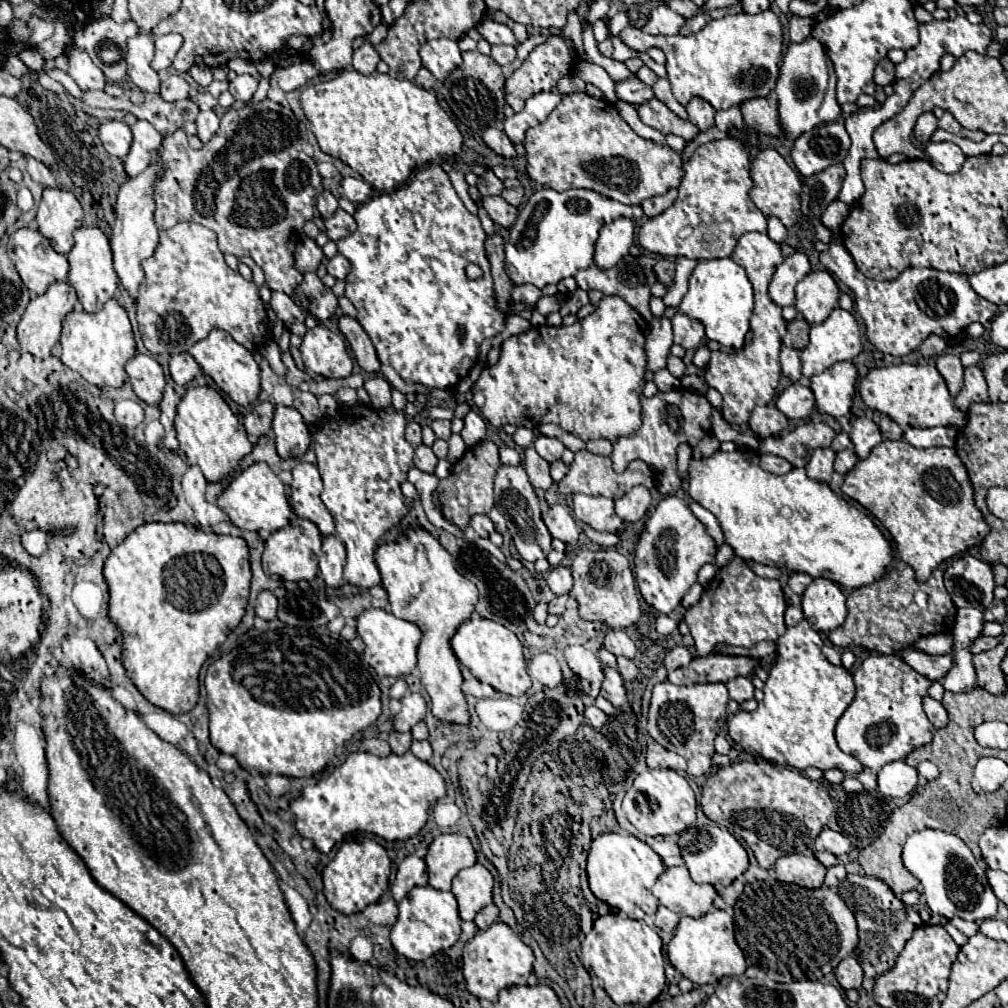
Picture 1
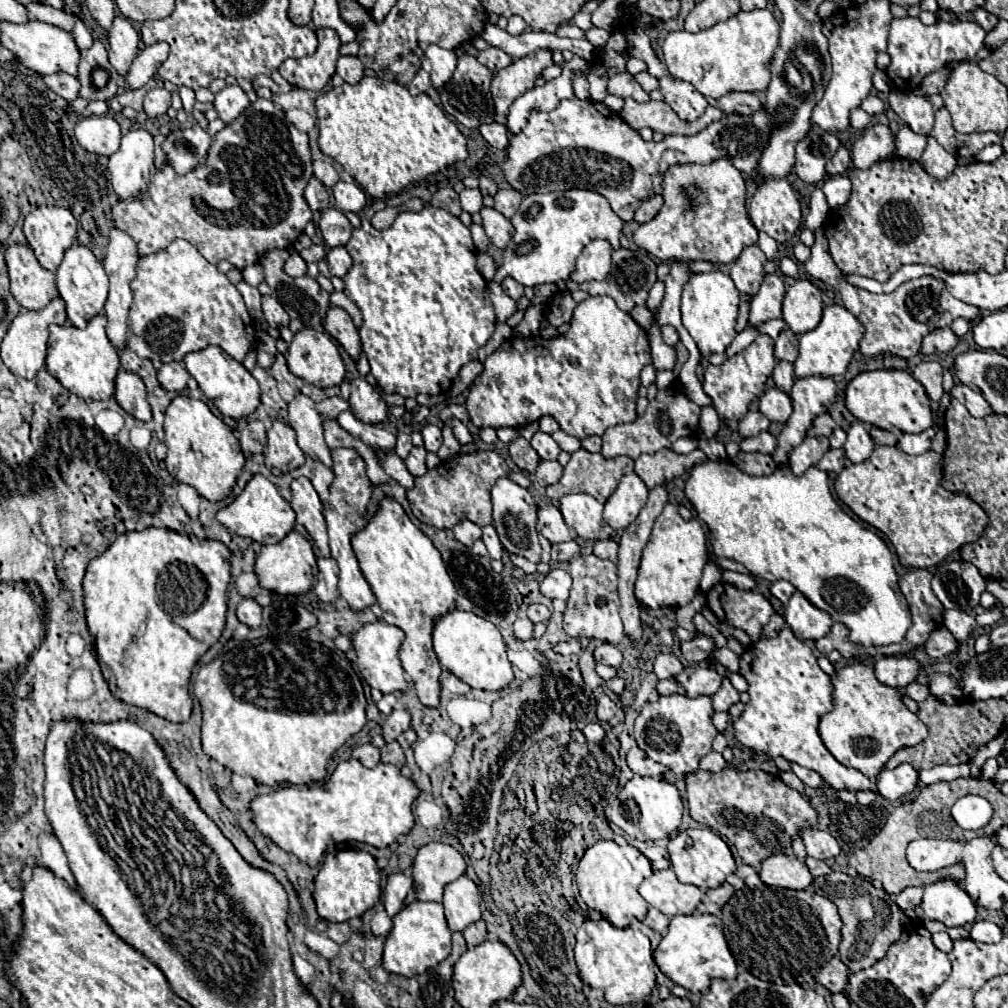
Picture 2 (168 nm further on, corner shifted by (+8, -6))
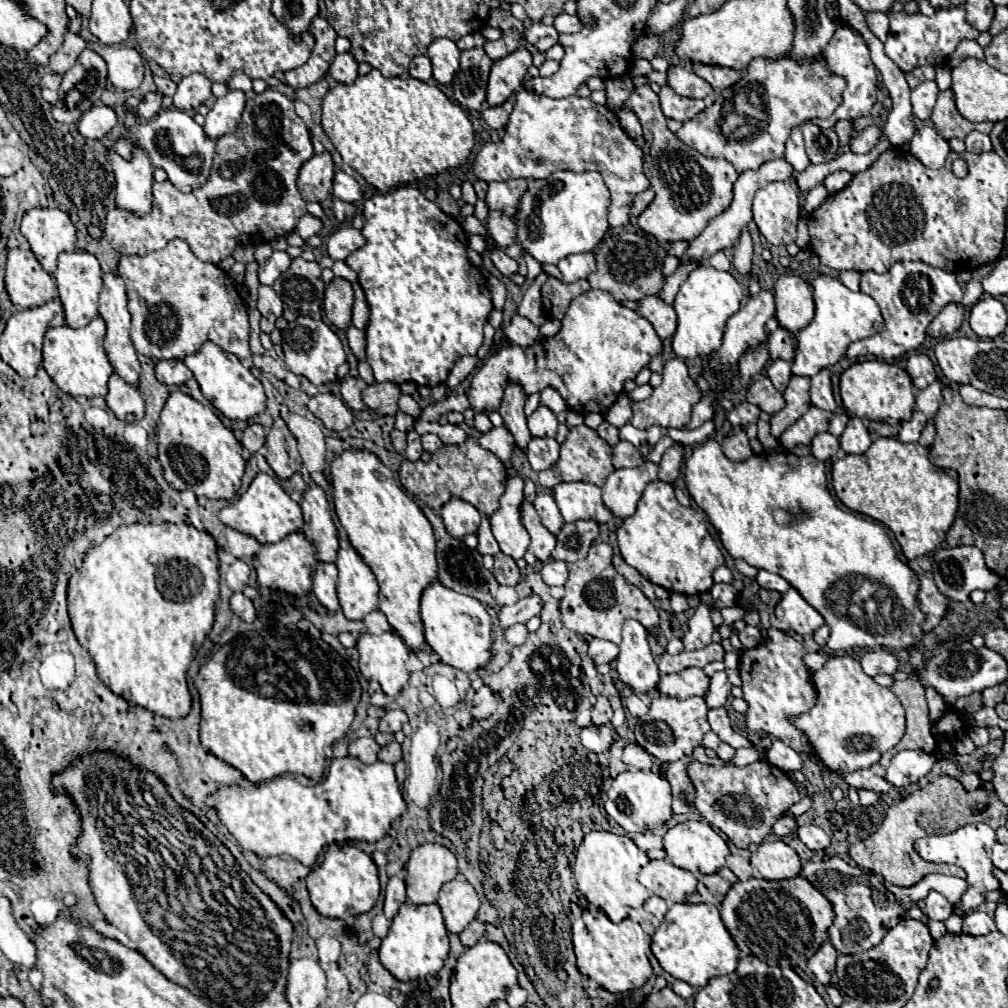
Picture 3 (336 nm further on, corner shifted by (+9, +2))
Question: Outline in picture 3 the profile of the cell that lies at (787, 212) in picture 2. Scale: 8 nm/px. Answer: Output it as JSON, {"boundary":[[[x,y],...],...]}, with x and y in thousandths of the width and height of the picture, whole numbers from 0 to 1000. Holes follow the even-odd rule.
{"boundary":[[[768,180],[750,189],[748,221],[764,243],[782,243],[790,237],[794,195],[786,182]]]}

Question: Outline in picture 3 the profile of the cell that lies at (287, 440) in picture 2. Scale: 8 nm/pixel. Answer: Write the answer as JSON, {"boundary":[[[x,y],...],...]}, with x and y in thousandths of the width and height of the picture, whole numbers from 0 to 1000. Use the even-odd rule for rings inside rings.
{"boundary":[[[274,416],[272,422],[268,424],[264,432],[264,445],[266,445],[264,457],[272,465],[276,475],[286,475],[300,463],[294,434],[286,428],[280,416]]]}

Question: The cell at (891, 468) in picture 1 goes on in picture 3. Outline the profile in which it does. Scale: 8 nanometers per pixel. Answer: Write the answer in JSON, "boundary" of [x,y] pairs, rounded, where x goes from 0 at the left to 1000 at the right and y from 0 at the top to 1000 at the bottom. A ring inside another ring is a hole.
{"boundary":[[[871,434],[871,436],[863,441],[863,445],[861,445],[859,449],[855,449],[855,451],[839,451],[837,455],[831,455],[831,457],[825,461],[825,481],[827,481],[827,487],[829,487],[831,495],[833,495],[841,505],[851,507],[851,509],[855,509],[855,511],[861,511],[861,513],[877,519],[879,523],[883,523],[885,529],[889,531],[889,535],[891,535],[891,539],[893,539],[899,555],[909,555],[909,553],[913,553],[913,551],[919,551],[919,549],[929,547],[929,545],[937,539],[937,529],[940,527],[940,521],[944,521],[946,511],[948,511],[948,501],[950,501],[950,471],[948,471],[948,467],[944,467],[944,465],[938,467],[938,465],[933,465],[933,463],[925,461],[925,457],[921,455],[921,443],[915,443],[913,439],[895,439],[895,438],[887,436],[887,434]]]}

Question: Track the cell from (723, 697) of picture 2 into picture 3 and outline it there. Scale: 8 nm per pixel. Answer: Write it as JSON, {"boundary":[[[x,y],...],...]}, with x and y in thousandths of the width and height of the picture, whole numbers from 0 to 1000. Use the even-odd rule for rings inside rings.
{"boundary":[[[708,668],[708,670],[704,672],[704,682],[702,682],[700,689],[698,689],[700,699],[702,699],[704,703],[720,699],[722,691],[724,691],[724,684],[726,684],[726,678],[722,676],[720,668]]]}

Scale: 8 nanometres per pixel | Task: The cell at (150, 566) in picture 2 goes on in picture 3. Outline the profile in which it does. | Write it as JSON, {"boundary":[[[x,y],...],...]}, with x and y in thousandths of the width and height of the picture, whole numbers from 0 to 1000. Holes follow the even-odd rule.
{"boundary":[[[131,519],[131,521],[121,521],[115,525],[111,531],[107,531],[99,541],[91,543],[85,553],[83,561],[69,572],[67,576],[67,608],[69,608],[69,618],[71,626],[77,634],[77,638],[91,650],[95,658],[95,666],[99,676],[113,688],[123,691],[125,695],[131,695],[155,709],[167,711],[167,713],[179,713],[188,707],[188,686],[185,678],[185,666],[188,662],[188,656],[194,648],[194,644],[200,640],[204,634],[206,626],[210,624],[212,618],[212,604],[216,598],[216,553],[214,553],[214,537],[210,531],[204,527],[196,527],[194,523],[181,519]]]}

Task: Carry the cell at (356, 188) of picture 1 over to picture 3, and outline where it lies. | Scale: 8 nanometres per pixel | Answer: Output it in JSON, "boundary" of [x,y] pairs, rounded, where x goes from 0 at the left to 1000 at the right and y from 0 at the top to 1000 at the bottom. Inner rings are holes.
{"boundary":[[[335,168],[331,174],[331,195],[345,199],[345,201],[353,201],[359,197],[359,188],[351,176],[347,176]]]}

